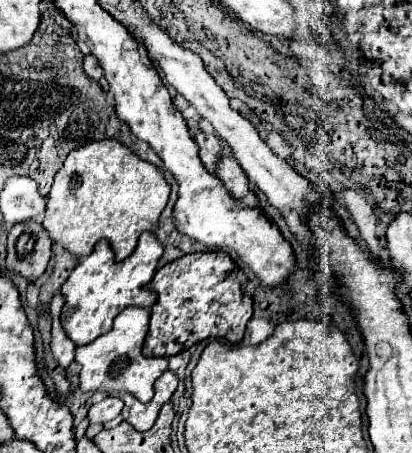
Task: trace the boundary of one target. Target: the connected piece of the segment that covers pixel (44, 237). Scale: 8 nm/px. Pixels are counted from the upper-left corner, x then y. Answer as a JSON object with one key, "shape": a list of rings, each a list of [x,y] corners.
{"shape":[[[34,220],[10,228],[6,270],[34,284],[46,270],[52,258],[52,240],[48,232]]]}

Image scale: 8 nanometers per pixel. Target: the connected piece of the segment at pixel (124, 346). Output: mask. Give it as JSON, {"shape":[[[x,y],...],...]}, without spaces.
{"shape":[[[124,308],[116,320],[114,328],[96,338],[92,344],[76,348],[76,362],[80,364],[80,390],[82,392],[128,392],[140,402],[150,402],[154,396],[154,382],[168,368],[168,358],[146,358],[142,354],[142,344],[148,332],[150,312],[146,308]]]}

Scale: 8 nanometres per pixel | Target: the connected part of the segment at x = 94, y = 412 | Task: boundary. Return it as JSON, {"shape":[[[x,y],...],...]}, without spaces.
{"shape":[[[106,396],[104,400],[100,400],[100,402],[90,406],[88,422],[92,422],[92,424],[110,422],[120,414],[120,410],[122,410],[122,400],[114,398],[114,396]]]}

